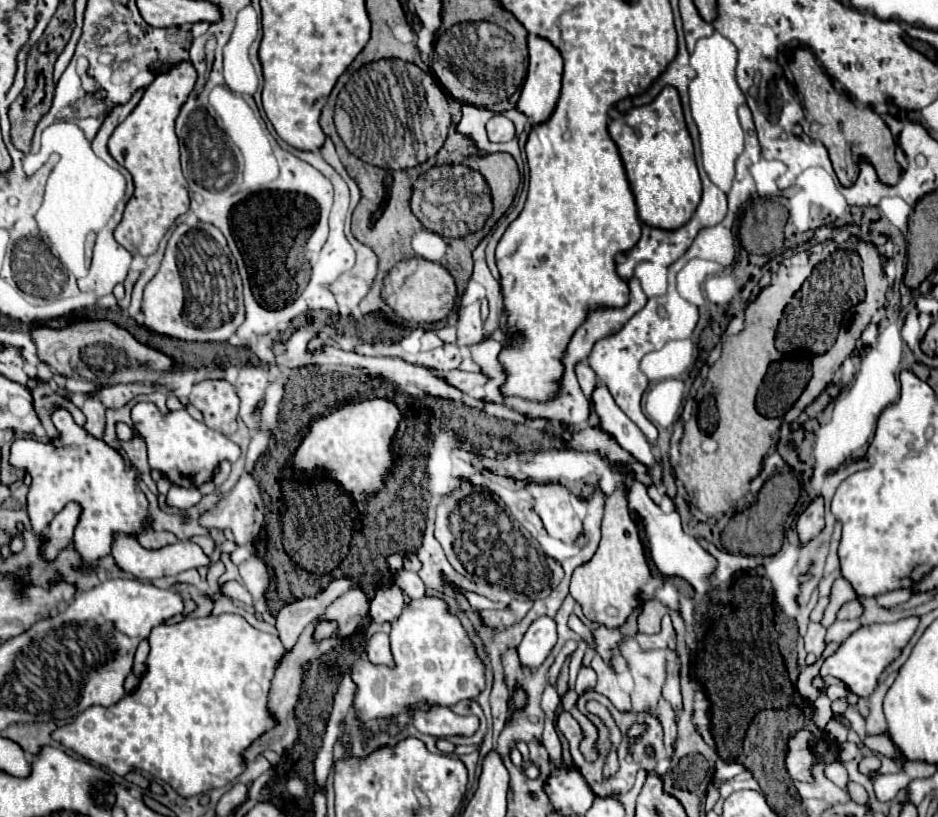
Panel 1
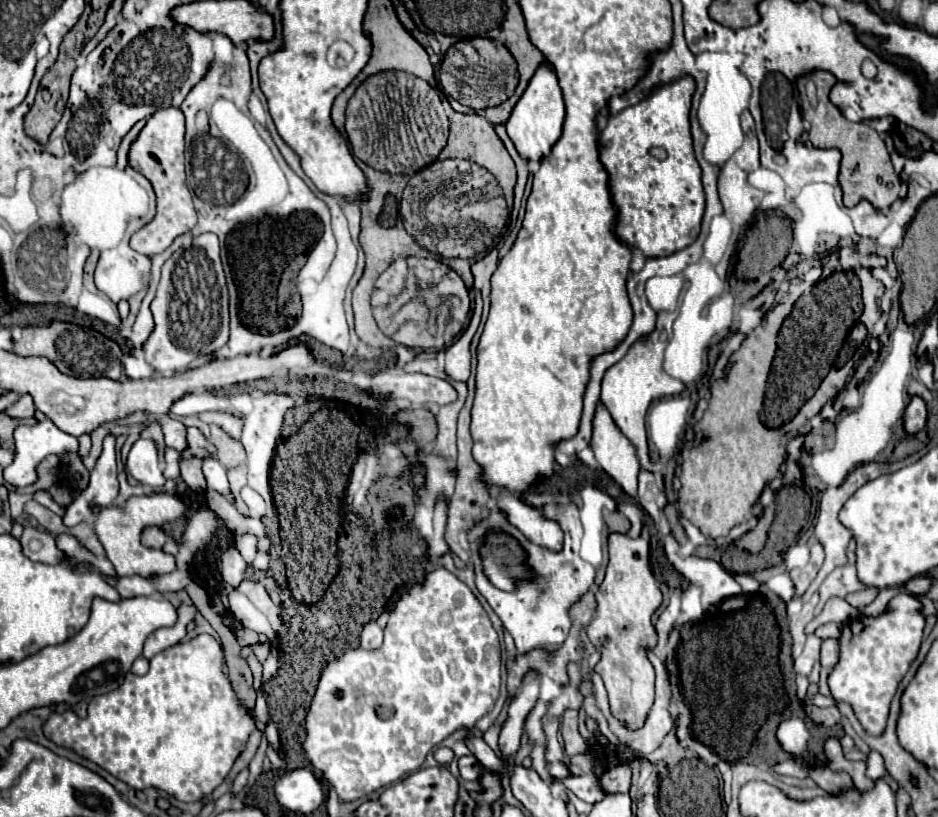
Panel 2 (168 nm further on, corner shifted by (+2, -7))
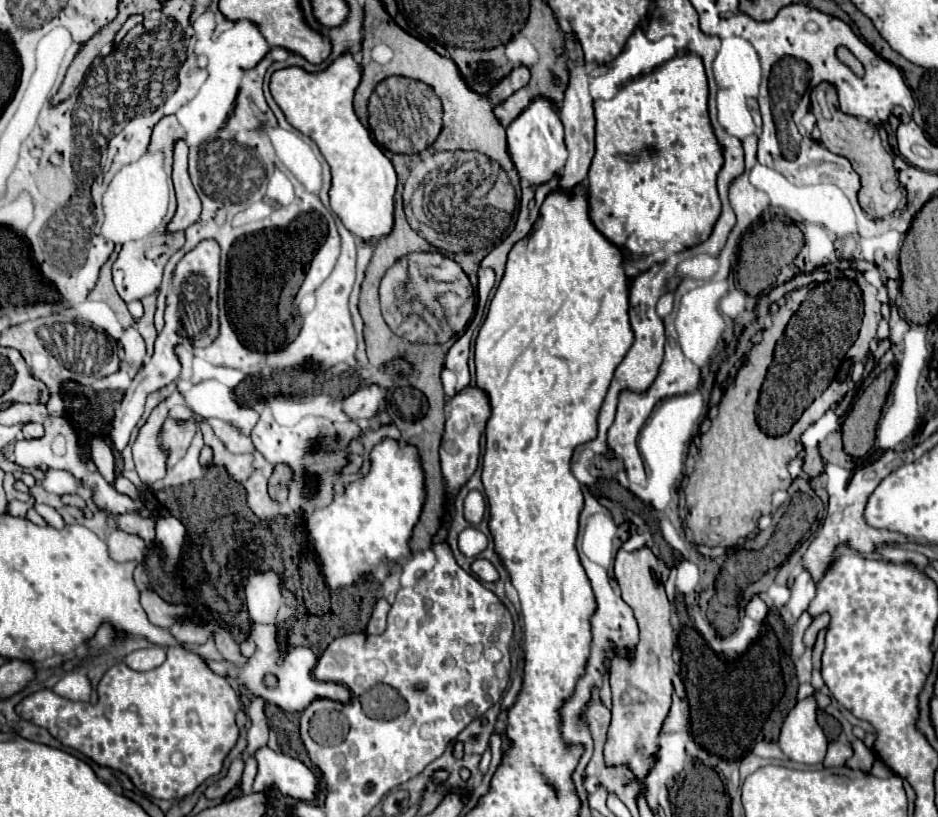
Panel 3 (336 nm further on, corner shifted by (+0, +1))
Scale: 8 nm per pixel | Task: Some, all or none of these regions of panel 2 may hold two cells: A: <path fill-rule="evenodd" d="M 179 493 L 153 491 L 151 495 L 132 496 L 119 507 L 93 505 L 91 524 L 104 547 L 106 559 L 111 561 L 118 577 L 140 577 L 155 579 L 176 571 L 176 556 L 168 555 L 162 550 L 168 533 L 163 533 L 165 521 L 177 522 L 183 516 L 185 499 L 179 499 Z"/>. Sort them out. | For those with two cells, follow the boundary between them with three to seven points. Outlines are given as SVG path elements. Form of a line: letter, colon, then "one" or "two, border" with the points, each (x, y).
A: two, border (162, 527), (159, 525), (149, 525), (140, 533), (139, 538), (143, 545), (161, 549)

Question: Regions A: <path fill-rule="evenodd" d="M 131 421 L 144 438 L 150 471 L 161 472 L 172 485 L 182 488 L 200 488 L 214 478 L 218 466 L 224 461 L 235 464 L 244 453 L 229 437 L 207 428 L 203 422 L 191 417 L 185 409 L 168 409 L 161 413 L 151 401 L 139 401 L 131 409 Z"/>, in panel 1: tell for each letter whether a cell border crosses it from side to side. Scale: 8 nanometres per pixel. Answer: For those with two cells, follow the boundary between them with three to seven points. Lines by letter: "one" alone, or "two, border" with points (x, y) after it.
A: one

